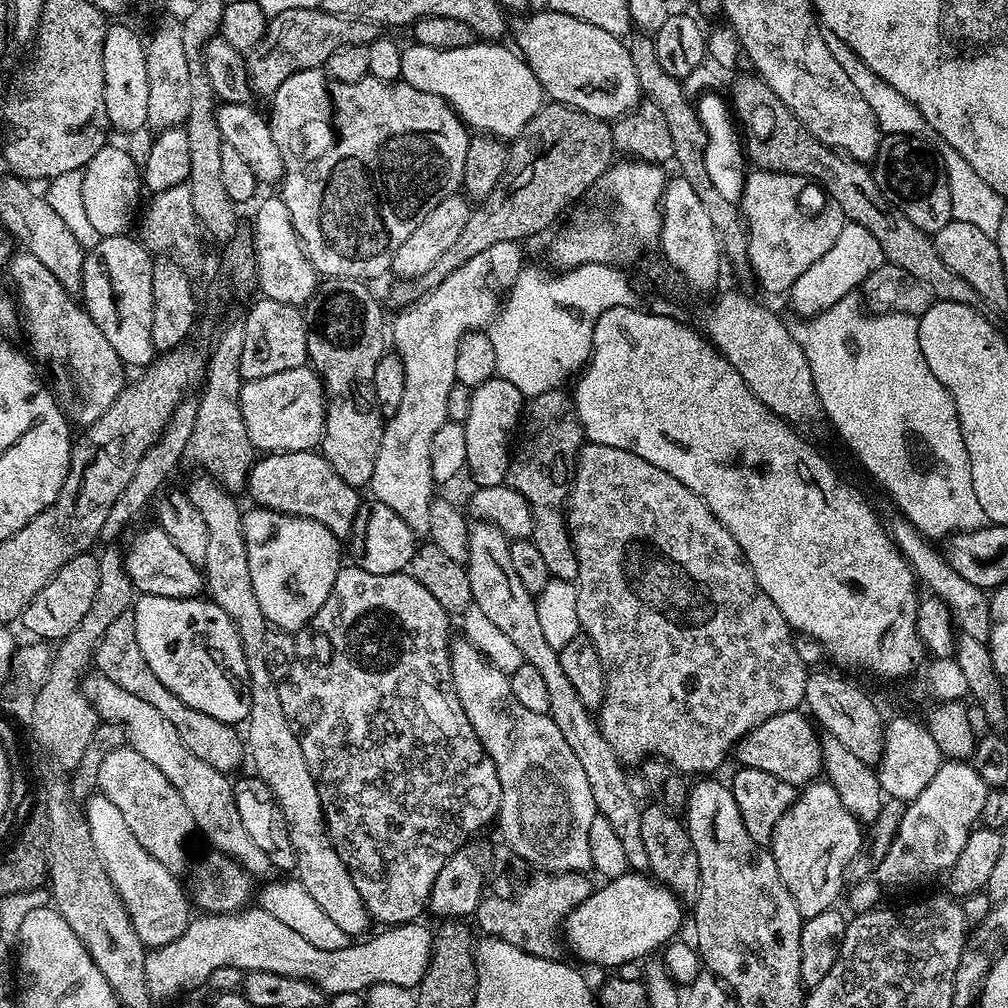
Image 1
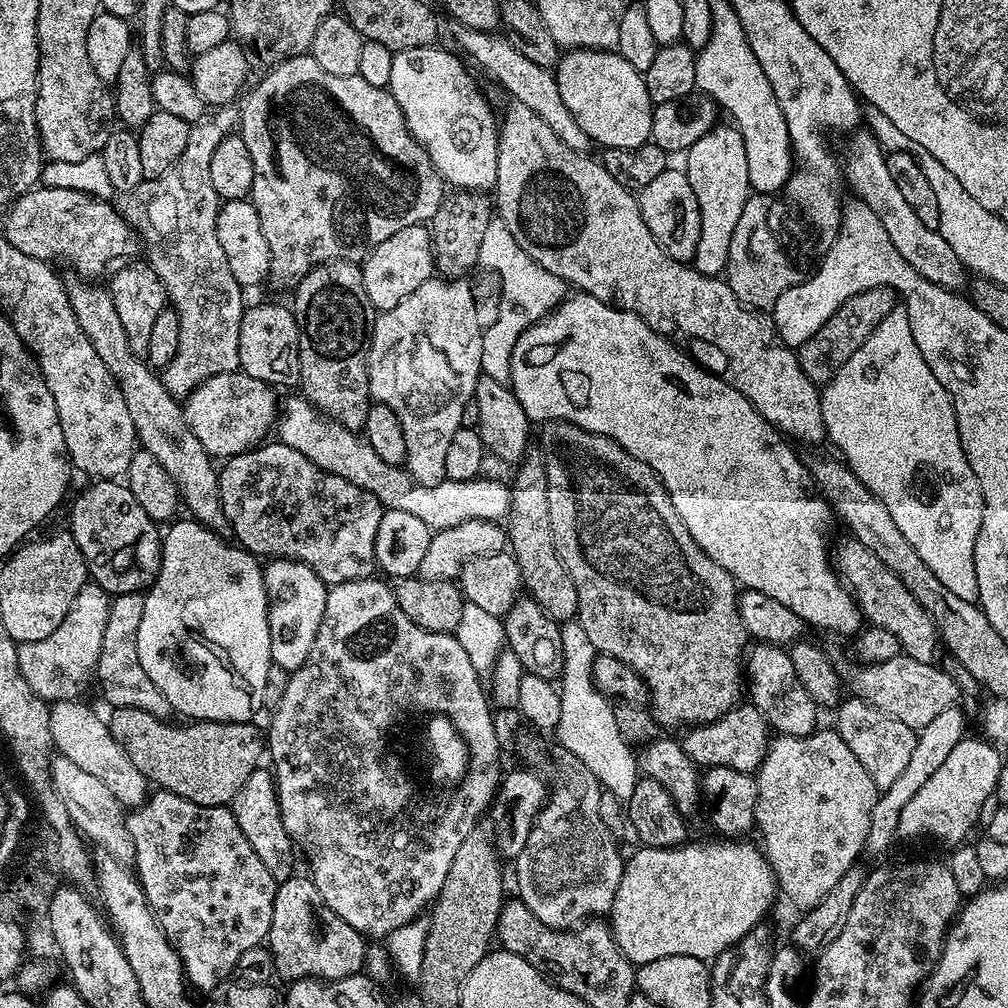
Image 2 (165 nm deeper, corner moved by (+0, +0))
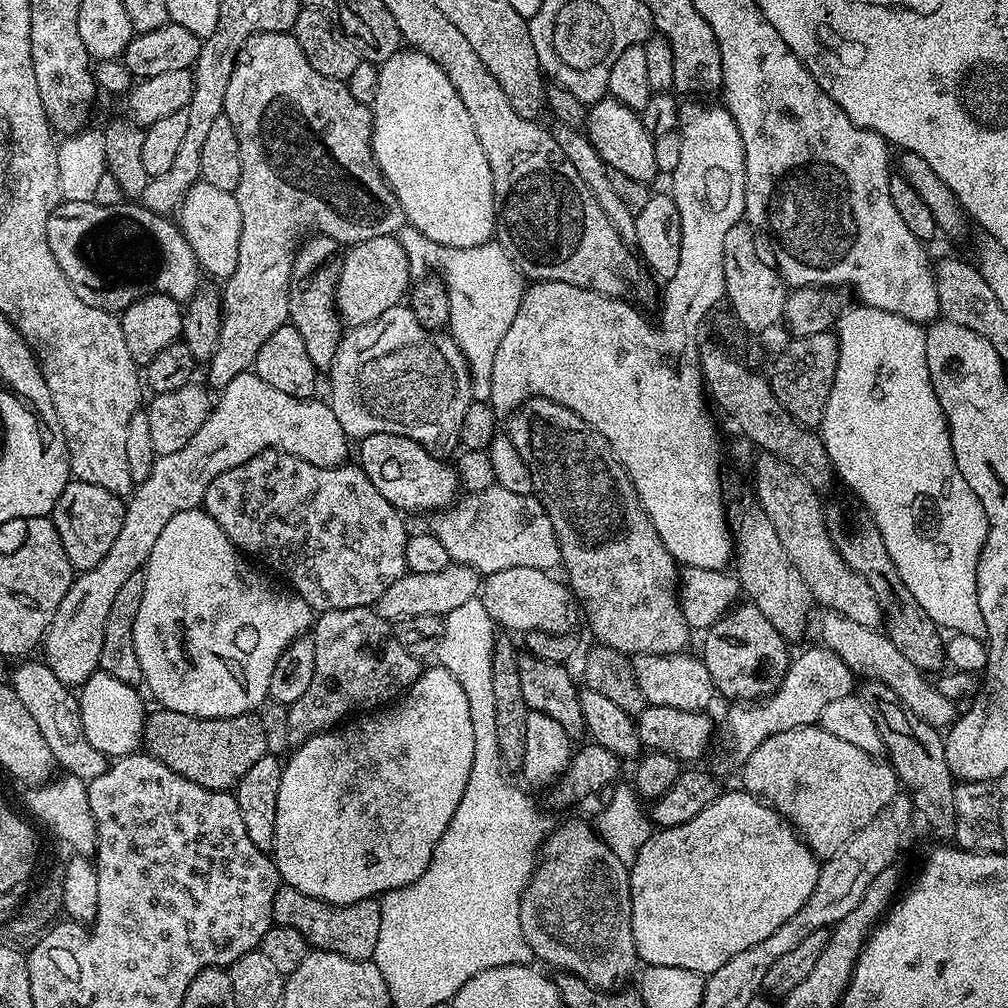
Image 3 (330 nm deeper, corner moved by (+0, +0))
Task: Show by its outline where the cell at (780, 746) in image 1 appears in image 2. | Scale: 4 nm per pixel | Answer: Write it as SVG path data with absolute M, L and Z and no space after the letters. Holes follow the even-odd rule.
M748 702L732 708L725 716L719 716L714 722L697 724L684 734L682 743L686 754L690 754L696 765L704 770L726 766L739 772L759 773L770 745L770 729L766 718Z

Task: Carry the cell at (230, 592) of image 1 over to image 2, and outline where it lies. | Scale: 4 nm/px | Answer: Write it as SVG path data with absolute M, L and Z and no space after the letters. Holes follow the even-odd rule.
M83 275L63 277L64 289L70 298L70 306L74 310L74 318L78 318L78 326L82 326L82 334L90 338L90 346L102 358L106 370L118 382L118 390L122 390L122 398L126 398L126 410L130 410L130 422L134 422L136 439L143 451L154 454L166 474L174 478L176 489L185 509L189 508L191 519L205 524L211 532L221 534L229 531L228 519L222 510L220 497L220 477L213 457L194 438L194 430L184 421L184 410L181 401L171 396L166 390L163 379L149 368L144 357L130 350L130 338L126 338L126 329L118 319L118 310L114 310L114 298L107 287L100 282L93 282Z

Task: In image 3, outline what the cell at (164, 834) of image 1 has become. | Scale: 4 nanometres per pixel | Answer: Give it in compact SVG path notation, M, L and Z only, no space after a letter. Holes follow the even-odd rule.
M28 658L12 672L10 683L14 694L22 698L22 706L30 710L30 718L34 718L38 730L42 730L42 738L46 738L46 746L50 746L53 761L60 764L65 773L70 776L77 776L79 780L90 781L98 778L108 769L110 760L90 742L86 742L84 731L80 725L80 701L77 693L69 685L63 684L58 678L54 678L54 670L50 670L47 664L36 658Z

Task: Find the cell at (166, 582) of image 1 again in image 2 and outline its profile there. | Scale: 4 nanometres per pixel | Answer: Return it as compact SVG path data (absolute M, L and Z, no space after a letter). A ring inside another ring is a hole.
M96 480L72 504L67 531L71 532L88 567L89 577L103 592L144 592L160 569L162 532L157 521L142 510L138 498L120 480Z

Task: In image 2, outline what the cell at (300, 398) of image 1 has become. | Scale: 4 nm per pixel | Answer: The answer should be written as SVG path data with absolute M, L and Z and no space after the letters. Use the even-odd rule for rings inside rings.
M239 370L214 374L214 378L206 378L183 401L184 421L194 430L194 438L202 442L209 456L213 458L227 458L237 456L248 451L249 448L259 445L265 439L268 431L275 429L278 424L277 389L273 385L262 382L258 378L250 378Z

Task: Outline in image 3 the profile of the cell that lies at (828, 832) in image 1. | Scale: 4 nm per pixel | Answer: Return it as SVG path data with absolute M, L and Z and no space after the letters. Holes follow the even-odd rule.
M819 723L782 730L782 734L766 738L766 742L762 742L754 754L743 757L742 764L743 791L759 796L765 804L771 804L796 829L800 839L818 858L841 855L844 843L898 795L896 772L891 764L866 754L866 750L858 750L858 746L850 746L850 742L842 738L834 738L834 734L820 727Z

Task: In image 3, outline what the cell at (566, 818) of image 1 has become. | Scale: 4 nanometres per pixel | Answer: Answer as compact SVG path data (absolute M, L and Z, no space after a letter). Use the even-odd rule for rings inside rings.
M572 820L548 833L538 857L532 880L521 898L522 934L537 961L545 960L561 973L577 976L591 988L616 990L638 965L634 934L632 933L632 899L630 898L629 865L623 864L606 846L591 823Z

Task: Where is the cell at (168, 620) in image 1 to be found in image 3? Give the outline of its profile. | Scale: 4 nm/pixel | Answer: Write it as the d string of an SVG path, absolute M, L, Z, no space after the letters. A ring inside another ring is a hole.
M191 508L182 514L174 514L174 518L166 522L162 534L158 534L158 542L154 542L154 550L150 550L150 558L142 569L144 589L142 603L138 605L138 618L134 618L134 650L138 654L143 687L146 686L152 691L152 696L160 708L169 708L178 714L190 714L198 718L226 718L247 712L255 713L268 699L270 674L274 674L274 662L278 662L282 650L311 629L314 623L312 605L295 591L283 592L282 589L275 588L258 569L251 568L247 562L249 563L233 544L232 539L224 533L222 526L218 526L218 522L214 522L214 518L210 518L207 512L200 508Z

